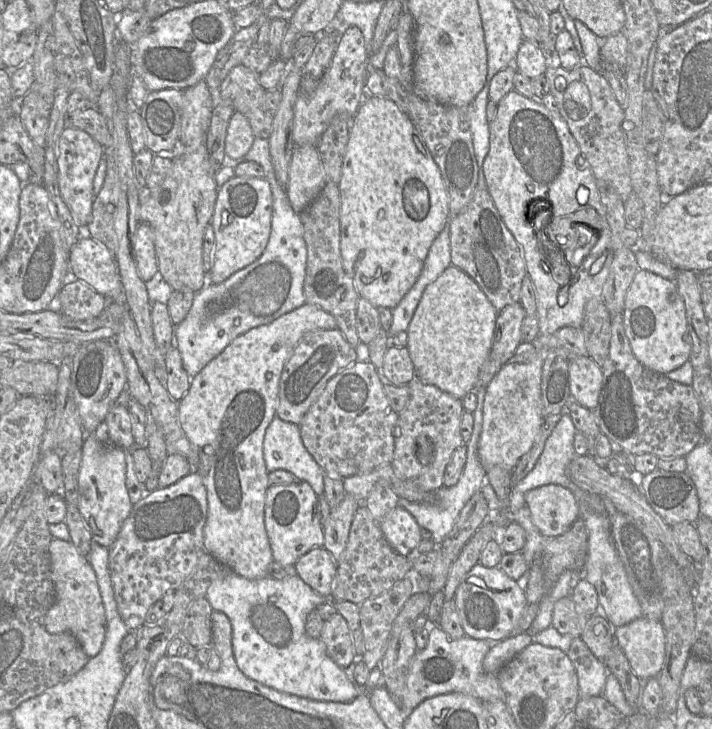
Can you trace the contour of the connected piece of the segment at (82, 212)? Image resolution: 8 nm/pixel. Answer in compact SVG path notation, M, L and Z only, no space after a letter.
M67 125L58 142L58 184L61 197L77 225L88 225L94 202L93 180L104 157L104 147L87 132Z

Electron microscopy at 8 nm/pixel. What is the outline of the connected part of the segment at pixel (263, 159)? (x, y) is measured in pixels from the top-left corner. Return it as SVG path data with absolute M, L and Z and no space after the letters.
M255 138L249 152L237 161L255 161L264 170L264 178L269 182L273 196L270 237L262 255L252 264L238 270L221 283L208 282L204 288L195 292L189 312L183 321L175 326L175 346L180 352L183 367L190 378L198 374L239 335L254 327L270 323L281 315L306 303L304 280L307 264L307 247L304 240L304 229L300 214L294 211L288 200L286 188L277 181L270 154L269 140Z

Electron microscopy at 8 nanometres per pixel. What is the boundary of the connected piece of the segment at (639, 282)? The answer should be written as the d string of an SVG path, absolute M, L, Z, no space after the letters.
M638 270L625 296L623 322L634 356L648 370L666 375L689 360L691 338L685 304L675 281Z

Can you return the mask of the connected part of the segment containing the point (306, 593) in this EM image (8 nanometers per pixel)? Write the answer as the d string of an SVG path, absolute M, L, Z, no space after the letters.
M235 573L214 581L206 596L214 611L224 613L232 626L232 651L239 670L249 679L276 691L297 697L327 702L349 703L364 690L350 679L348 670L338 666L328 655L320 638L306 634L305 624L311 611L330 600L308 586L298 575L289 573L282 580L264 577L249 580Z

